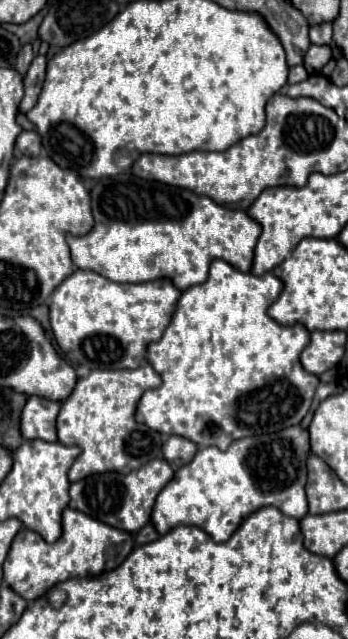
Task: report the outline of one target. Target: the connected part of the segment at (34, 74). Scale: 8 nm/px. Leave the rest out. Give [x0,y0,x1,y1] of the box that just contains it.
[19,56,45,112]

